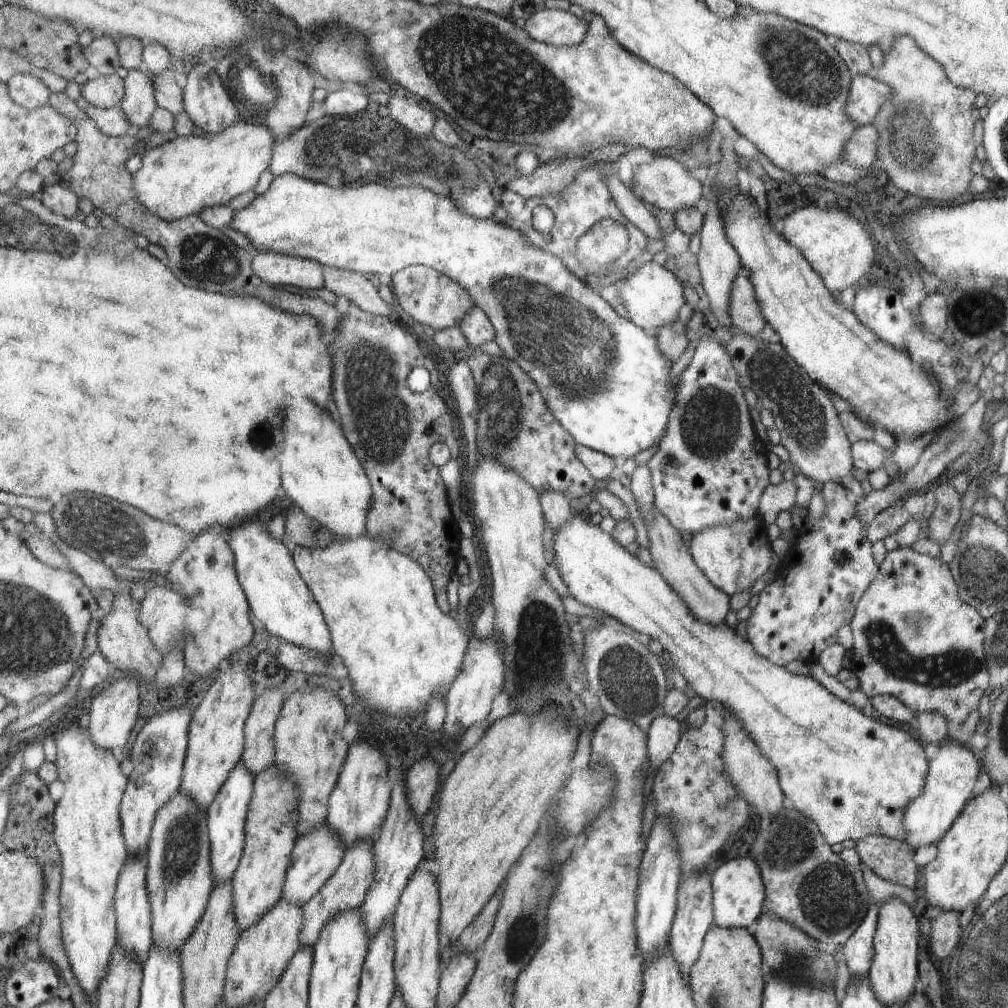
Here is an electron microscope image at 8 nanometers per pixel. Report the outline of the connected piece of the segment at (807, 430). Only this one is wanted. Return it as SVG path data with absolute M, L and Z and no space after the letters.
M738 332L731 341L725 345L729 356L733 358L734 368L737 369L739 381L752 392L768 409L774 417L772 427L780 432L780 444L789 452L793 472L800 472L802 476L816 482L834 482L841 484L854 498L862 496L862 486L853 475L854 462L852 462L851 442L844 432L840 415L832 405L832 398L819 383L814 382L804 369L784 350L782 343L764 343L755 338Z

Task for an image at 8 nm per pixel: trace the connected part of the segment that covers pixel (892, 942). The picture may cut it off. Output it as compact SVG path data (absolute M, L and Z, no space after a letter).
M890 898L880 904L874 934L874 958L869 972L874 992L886 1007L906 1004L912 999L918 981L918 920L910 906L900 898Z

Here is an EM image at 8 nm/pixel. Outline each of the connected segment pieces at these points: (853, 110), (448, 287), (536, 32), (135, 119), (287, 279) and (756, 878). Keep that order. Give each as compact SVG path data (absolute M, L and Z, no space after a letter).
M854 75L846 112L860 127L873 124L892 92L890 85L877 81L871 75Z
M412 265L396 271L387 281L398 298L401 310L420 324L430 325L435 331L460 326L460 320L475 306L460 284L430 267Z
M543 9L526 20L526 32L534 40L554 46L578 46L588 34L589 24L570 11Z
M146 68L129 71L127 95L121 104L135 129L150 128L153 116L160 107L156 96L156 84Z
M257 252L253 272L266 284L290 284L299 288L324 288L324 266L316 260L286 256L277 252Z
M753 856L737 857L717 868L713 878L713 917L722 928L748 928L765 910L766 892L764 877Z

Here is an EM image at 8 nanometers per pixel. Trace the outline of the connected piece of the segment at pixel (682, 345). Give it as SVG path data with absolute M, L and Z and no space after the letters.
M687 309L686 313L682 314L682 320L652 333L658 340L661 351L665 353L666 360L669 360L671 365L681 358L690 345L691 341L687 336L687 324L691 318L691 313L692 311Z

